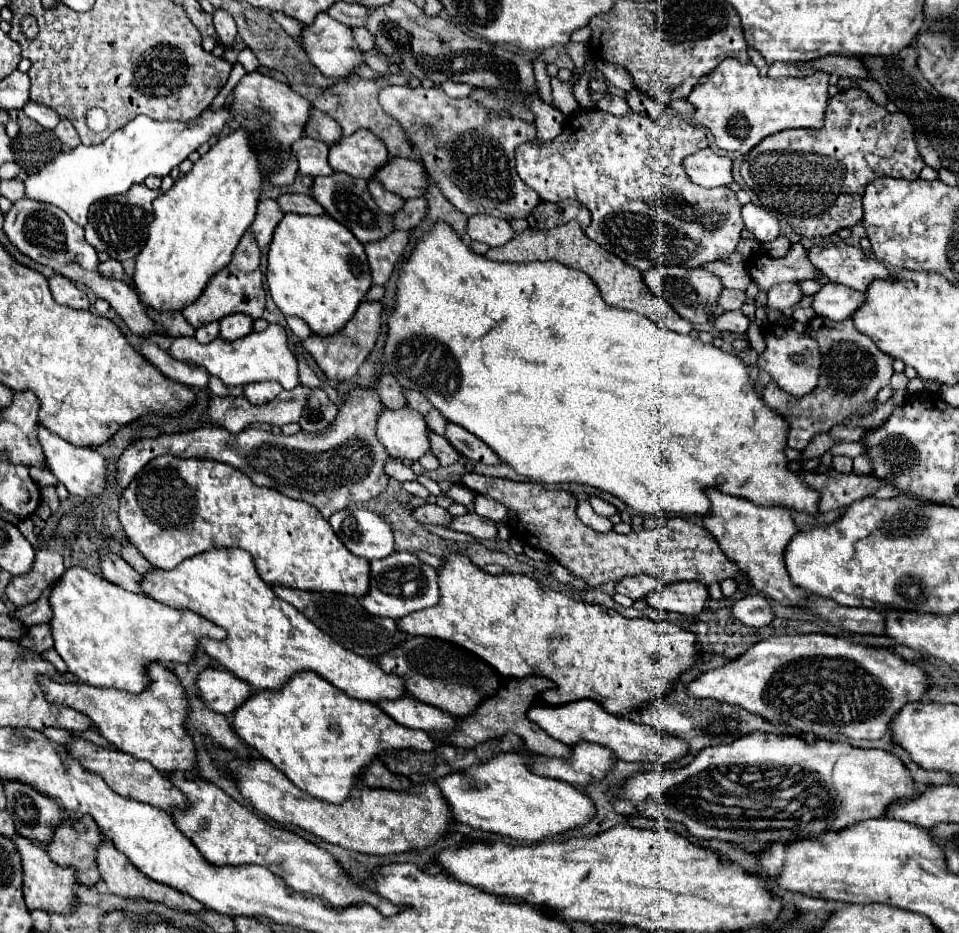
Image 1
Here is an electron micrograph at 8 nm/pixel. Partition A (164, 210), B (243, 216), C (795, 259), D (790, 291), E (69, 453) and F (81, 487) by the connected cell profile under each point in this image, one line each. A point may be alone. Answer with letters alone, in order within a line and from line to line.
A B
C
D
E F

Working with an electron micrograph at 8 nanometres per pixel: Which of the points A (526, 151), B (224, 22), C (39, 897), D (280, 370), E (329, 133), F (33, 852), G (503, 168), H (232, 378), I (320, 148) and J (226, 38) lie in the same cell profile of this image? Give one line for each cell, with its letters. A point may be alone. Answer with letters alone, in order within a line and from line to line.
A
B J
C F
D H
E
G
I

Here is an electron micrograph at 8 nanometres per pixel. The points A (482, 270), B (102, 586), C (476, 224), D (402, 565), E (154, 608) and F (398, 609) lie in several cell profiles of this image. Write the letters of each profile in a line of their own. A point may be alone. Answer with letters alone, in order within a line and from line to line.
A
B E
C
D F

